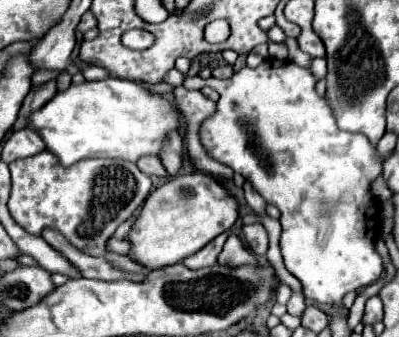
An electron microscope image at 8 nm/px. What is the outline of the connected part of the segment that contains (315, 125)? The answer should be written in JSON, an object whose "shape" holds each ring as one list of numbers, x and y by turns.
{"shape":[[265,59,259,67,251,69,251,67,243,67,241,71,237,71,233,77,229,79,215,79,210,77,203,79,199,75,187,77,183,86,189,90,201,90,205,86,209,86,221,97,217,101,217,111,213,117,209,117,209,121,205,121,205,125,201,125,201,141,205,141,205,149,209,149,209,155,215,157,217,161,229,165,235,173,241,173,245,179,249,179,253,183,253,187,261,193,261,197,267,203,277,205,277,209,281,211,281,225,283,225,283,233,281,233,281,253,283,253,283,261,289,273,293,273,301,285,303,285,303,293,305,297,315,305,333,305,333,307,343,307,343,297,355,289,367,287,369,283,375,283,381,273,383,273,383,259,375,249,375,239,381,233,381,215,379,215,379,203,377,199,371,195,371,183,373,179,377,179,383,171,381,167,381,155,377,153,377,147,369,143,369,139,361,133,345,133,337,127,333,111,327,103,325,97,319,97,315,91,315,75,309,69,303,69,299,65,295,65,293,61,279,61,279,59]]}

